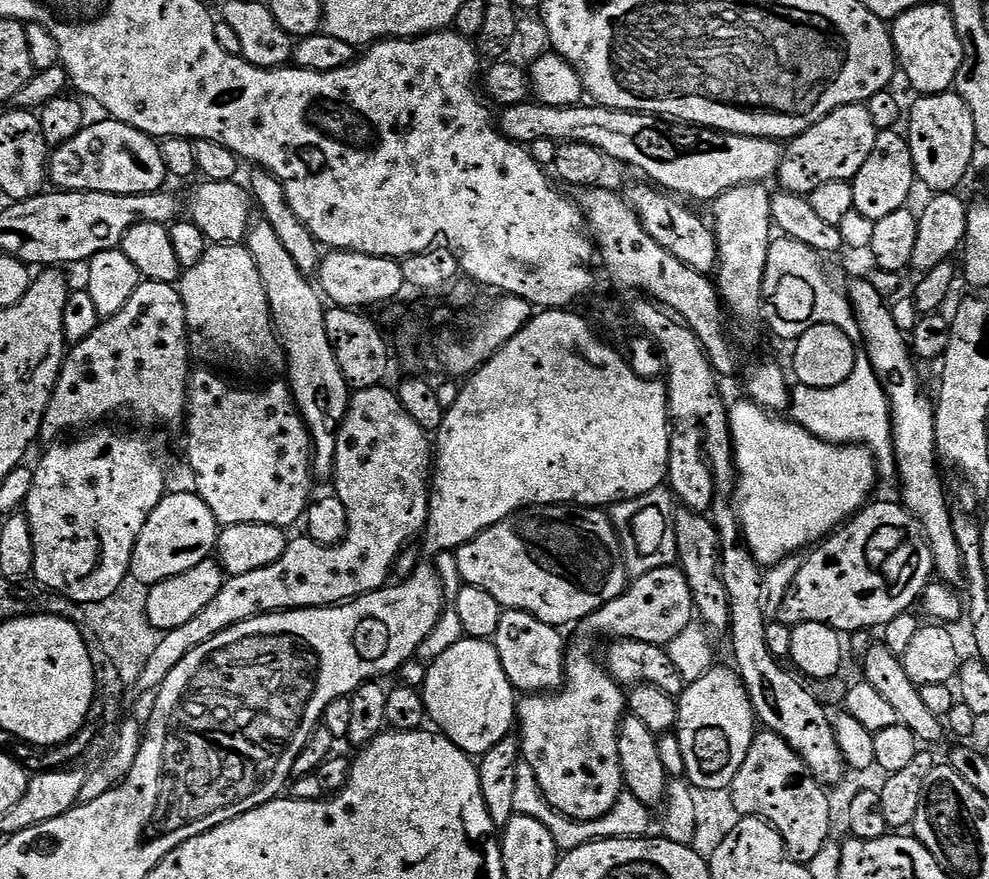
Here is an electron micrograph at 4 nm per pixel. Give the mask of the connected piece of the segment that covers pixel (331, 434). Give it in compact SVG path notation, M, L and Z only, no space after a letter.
M263 222L253 223L246 237L248 253L262 274L266 286L266 298L272 311L272 325L288 359L286 382L300 407L302 418L312 435L312 474L317 481L333 479L336 470L336 436L340 433L340 423L348 413L350 386L334 358L330 338L326 334L325 301L302 270L298 270L294 258L282 246L278 234Z

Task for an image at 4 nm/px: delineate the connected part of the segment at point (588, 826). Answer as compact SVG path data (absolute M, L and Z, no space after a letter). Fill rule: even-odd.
M517 763L514 779L514 810L516 815L535 818L538 822L542 822L542 826L546 826L546 830L550 830L550 834L561 853L573 852L578 850L578 846L593 844L596 840L631 840L647 837L651 833L648 832L652 828L652 816L648 813L651 812L649 805L638 802L638 798L634 798L634 794L630 794L628 791L620 795L620 801L616 803L610 814L597 820L571 820L566 814L554 810L554 806L550 806L550 802L546 802L546 798L538 786L538 778L534 778L534 770L530 770L528 764Z

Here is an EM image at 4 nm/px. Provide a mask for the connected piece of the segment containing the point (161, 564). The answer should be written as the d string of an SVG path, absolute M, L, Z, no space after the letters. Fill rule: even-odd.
M169 491L158 506L154 506L154 514L146 518L146 526L142 526L142 534L138 534L132 555L131 579L151 586L198 566L198 562L215 553L217 535L214 514L195 491Z

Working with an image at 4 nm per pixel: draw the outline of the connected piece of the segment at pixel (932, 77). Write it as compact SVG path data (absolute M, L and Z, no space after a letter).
M925 2L922 6L914 6L891 21L890 31L899 71L916 94L942 94L955 85L962 66L962 41L958 38L958 30L954 30L952 9L947 3Z

